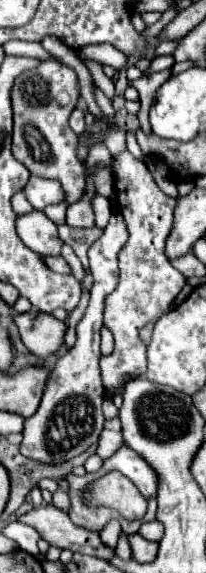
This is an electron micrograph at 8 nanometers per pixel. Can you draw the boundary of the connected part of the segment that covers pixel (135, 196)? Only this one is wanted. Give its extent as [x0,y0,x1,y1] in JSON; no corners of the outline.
[100,150,186,392]

